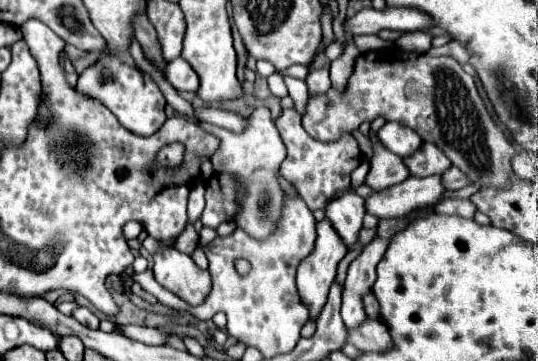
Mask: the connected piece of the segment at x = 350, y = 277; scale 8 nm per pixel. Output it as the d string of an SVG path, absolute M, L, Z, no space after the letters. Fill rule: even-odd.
M391 219L391 221L379 221L377 237L363 249L363 253L351 263L345 279L343 289L343 305L341 305L341 317L347 325L347 329L357 329L365 319L363 311L363 297L371 291L377 273L375 267L381 261L387 241L391 239L391 233L397 233L399 229L405 229L405 219Z

